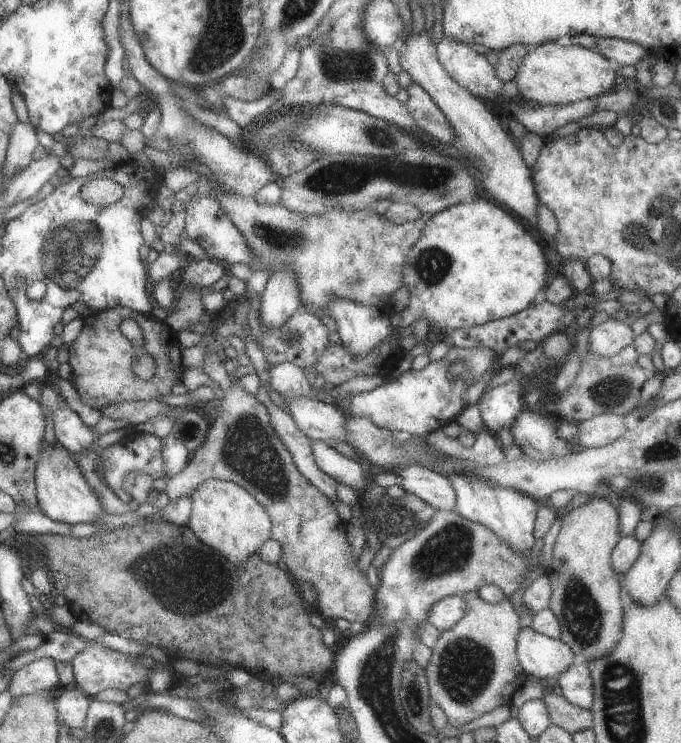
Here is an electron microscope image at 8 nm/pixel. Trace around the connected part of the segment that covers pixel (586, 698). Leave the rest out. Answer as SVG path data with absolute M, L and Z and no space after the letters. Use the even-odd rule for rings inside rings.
M588 662L572 664L562 674L558 674L557 683L560 684L562 696L570 704L586 710L591 708L594 691Z

